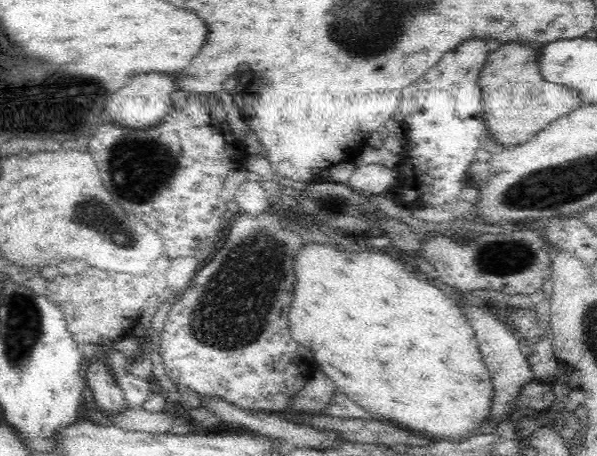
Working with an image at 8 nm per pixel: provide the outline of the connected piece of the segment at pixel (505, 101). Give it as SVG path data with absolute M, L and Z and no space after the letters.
M507 44L491 52L478 78L481 86L481 111L489 136L504 149L527 143L551 122L571 114L581 106L578 91L568 86L545 82L540 75L537 48L523 44Z

